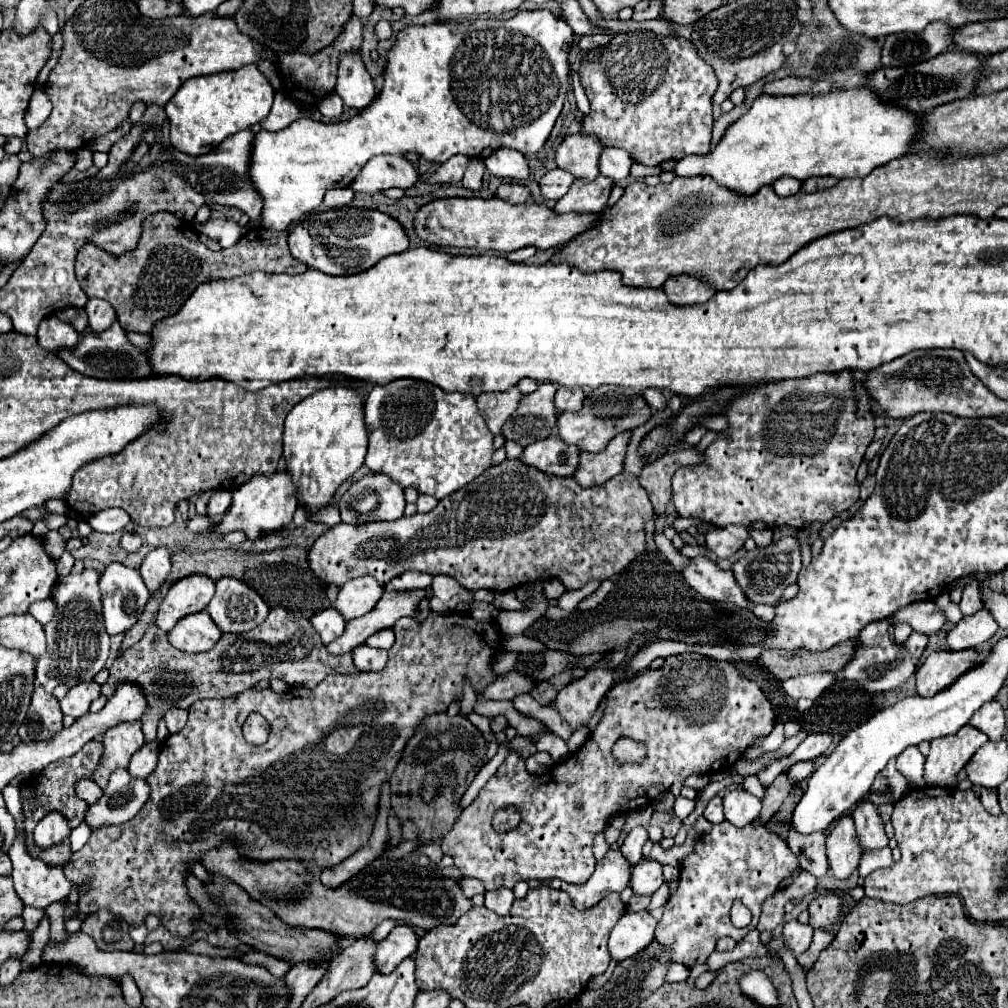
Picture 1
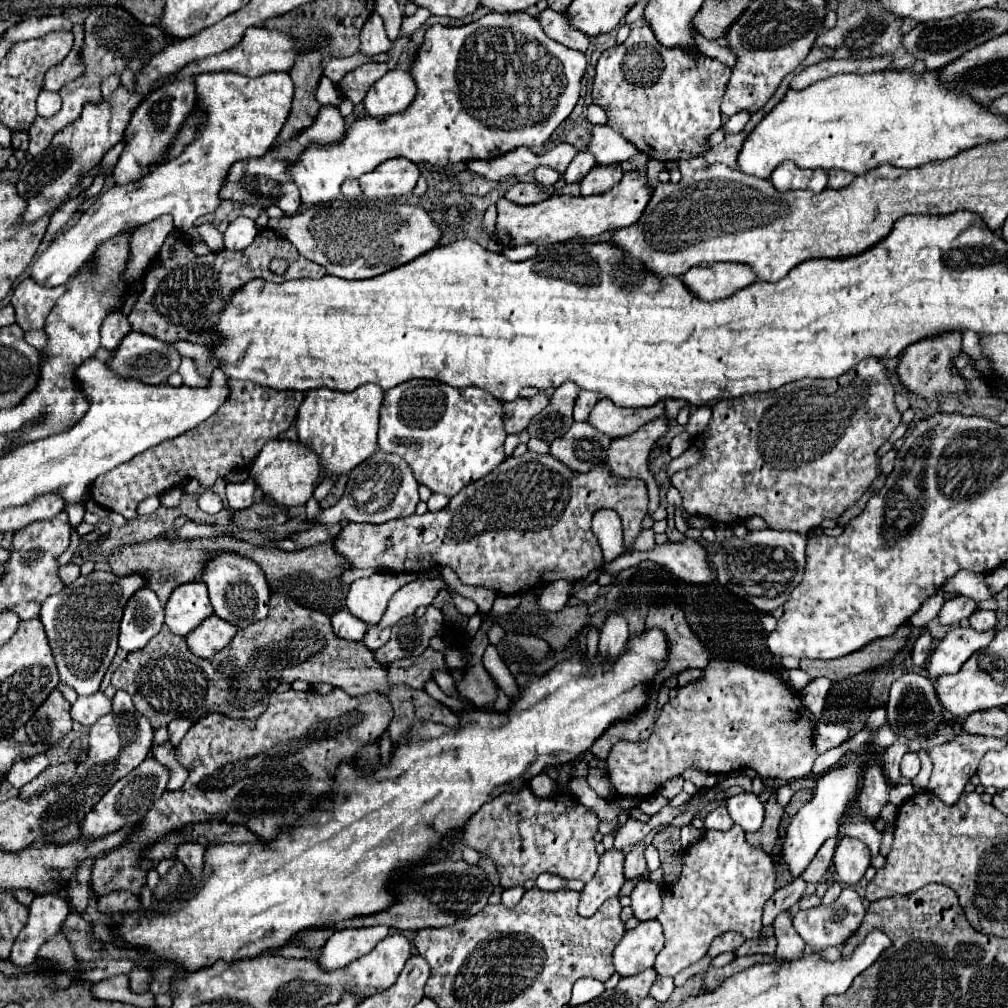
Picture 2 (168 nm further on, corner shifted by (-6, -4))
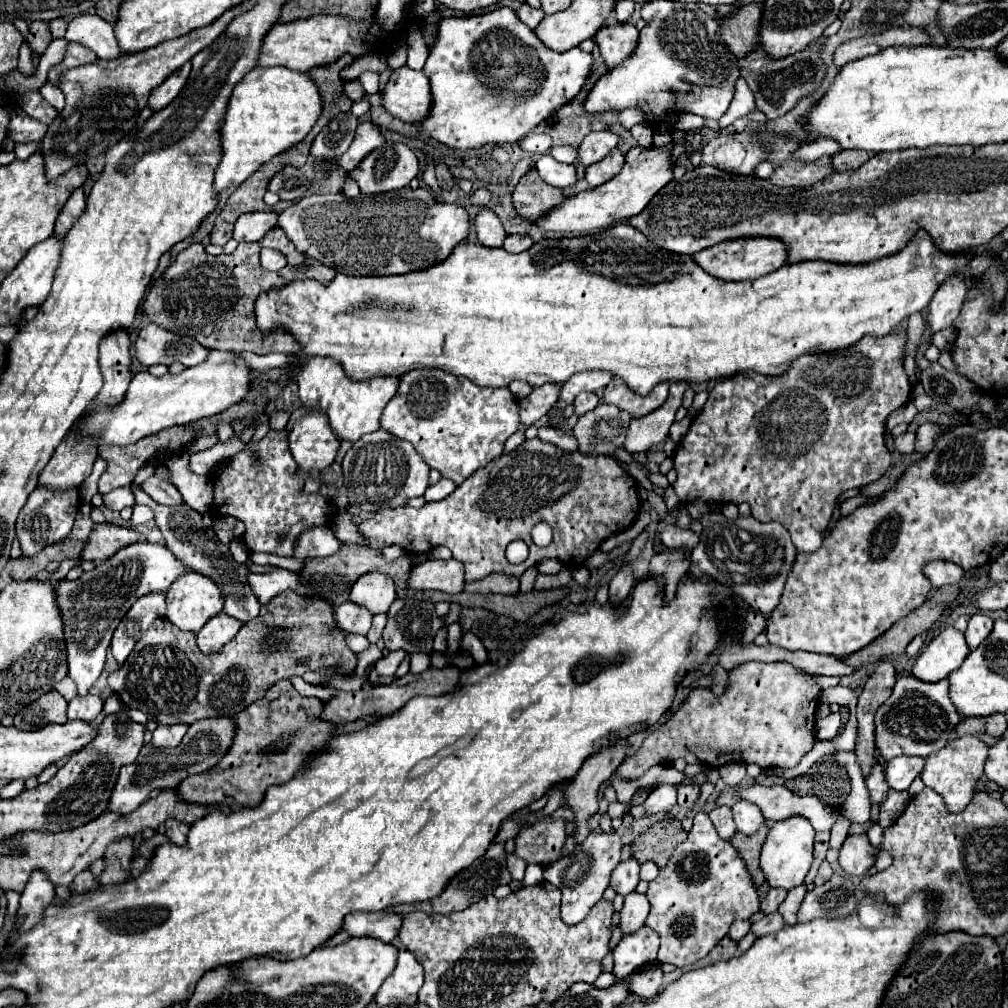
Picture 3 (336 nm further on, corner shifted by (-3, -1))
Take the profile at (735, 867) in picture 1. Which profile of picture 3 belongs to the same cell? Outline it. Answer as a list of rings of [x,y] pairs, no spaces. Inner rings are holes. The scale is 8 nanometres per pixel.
[[[698,812],[694,816],[694,826],[688,832],[688,838],[672,850],[666,866],[660,868],[658,876],[648,884],[646,896],[650,900],[650,914],[646,918],[646,926],[650,926],[662,940],[658,962],[670,962],[674,966],[688,966],[704,958],[728,934],[730,924],[734,920],[746,920],[760,910],[758,892],[750,880],[742,858],[738,856],[738,850],[728,840],[722,840],[718,836],[706,812]]]

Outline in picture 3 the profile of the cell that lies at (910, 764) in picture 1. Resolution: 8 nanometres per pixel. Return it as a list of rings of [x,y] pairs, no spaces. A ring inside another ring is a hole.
[[[896,756],[886,764],[884,778],[892,790],[908,790],[914,778],[918,778],[924,770],[926,760],[920,756]]]

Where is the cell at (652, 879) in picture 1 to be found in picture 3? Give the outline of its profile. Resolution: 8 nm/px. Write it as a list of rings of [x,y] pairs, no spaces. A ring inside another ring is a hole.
[[[632,892],[628,898],[624,898],[624,906],[620,910],[620,930],[622,934],[632,934],[640,926],[644,926],[644,920],[648,916],[648,898],[644,894]]]

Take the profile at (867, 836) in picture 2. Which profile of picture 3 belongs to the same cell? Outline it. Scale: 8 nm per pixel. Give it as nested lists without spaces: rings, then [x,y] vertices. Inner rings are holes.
[[[754,782],[750,786],[736,786],[732,792],[736,792],[742,800],[760,806],[764,818],[770,824],[792,816],[804,816],[814,826],[814,830],[830,830],[838,820],[838,812],[824,806],[818,798],[792,794],[792,790],[788,790],[784,784],[766,786]]]

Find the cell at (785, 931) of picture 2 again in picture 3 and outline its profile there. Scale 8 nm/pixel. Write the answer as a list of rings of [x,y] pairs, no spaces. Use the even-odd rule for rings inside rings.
[[[800,884],[800,886],[792,888],[792,890],[788,892],[786,900],[780,904],[778,912],[784,916],[786,924],[796,924],[796,922],[798,922],[798,920],[796,920],[796,914],[798,914],[798,908],[800,908],[802,900],[804,900],[804,894],[806,894],[806,886]]]

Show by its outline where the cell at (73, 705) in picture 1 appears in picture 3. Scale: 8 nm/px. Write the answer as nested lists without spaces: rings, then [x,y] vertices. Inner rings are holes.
[[[76,696],[68,702],[68,720],[84,720],[92,722],[102,712],[102,700],[100,696]]]

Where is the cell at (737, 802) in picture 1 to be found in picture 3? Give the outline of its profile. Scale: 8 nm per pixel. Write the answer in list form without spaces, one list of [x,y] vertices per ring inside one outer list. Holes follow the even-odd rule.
[[[738,800],[732,806],[732,814],[734,814],[734,822],[742,834],[754,834],[766,822],[760,808],[752,802],[740,802]]]

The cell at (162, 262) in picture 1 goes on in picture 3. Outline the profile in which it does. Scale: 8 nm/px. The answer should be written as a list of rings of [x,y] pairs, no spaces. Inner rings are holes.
[[[282,228],[270,230],[270,234],[266,234],[264,240],[256,244],[240,242],[236,252],[222,254],[222,256],[210,256],[204,252],[200,244],[192,244],[190,248],[178,254],[178,258],[166,268],[166,272],[150,288],[144,300],[144,314],[148,314],[150,322],[162,324],[164,328],[176,334],[188,334],[196,338],[202,346],[208,346],[212,350],[220,348],[220,350],[254,352],[254,354],[268,354],[268,352],[296,354],[300,350],[300,344],[292,334],[288,334],[288,330],[278,328],[272,334],[266,336],[262,334],[262,330],[256,326],[254,302],[260,292],[280,290],[298,278],[304,280],[312,278],[328,286],[336,276],[336,270],[324,266],[318,260],[310,262],[312,268],[308,272],[292,270],[292,266],[300,262],[306,262],[306,256],[296,250],[296,246],[288,240]],[[262,246],[280,250],[286,256],[288,266],[278,272],[266,274],[266,270],[260,266]]]

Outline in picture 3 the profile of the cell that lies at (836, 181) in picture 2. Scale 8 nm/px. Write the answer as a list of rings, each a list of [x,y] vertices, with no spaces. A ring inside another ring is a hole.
[[[842,150],[838,154],[832,156],[832,162],[836,166],[838,172],[844,172],[844,170],[856,170],[860,168],[864,162],[868,162],[874,154],[866,152],[866,150]]]

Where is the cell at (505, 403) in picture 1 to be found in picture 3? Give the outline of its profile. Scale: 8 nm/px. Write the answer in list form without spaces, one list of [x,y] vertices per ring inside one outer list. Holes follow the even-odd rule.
[[[544,384],[532,390],[532,394],[520,402],[520,430],[524,432],[528,426],[538,422],[548,410],[558,402],[560,386],[558,384]]]

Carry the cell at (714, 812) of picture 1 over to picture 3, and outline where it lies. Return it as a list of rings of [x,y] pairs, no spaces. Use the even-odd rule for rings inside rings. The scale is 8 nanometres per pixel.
[[[718,806],[710,812],[710,820],[714,822],[720,838],[724,840],[730,840],[734,834],[736,834],[736,824],[734,824],[734,818],[732,818],[732,810],[728,806]]]

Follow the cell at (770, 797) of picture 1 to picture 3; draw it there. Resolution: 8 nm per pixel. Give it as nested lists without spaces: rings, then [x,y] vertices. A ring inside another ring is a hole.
[[[762,826],[756,834],[752,836],[744,836],[744,834],[734,834],[732,836],[732,846],[740,852],[740,858],[744,860],[748,872],[752,874],[752,882],[754,886],[760,886],[764,882],[764,874],[758,866],[758,858],[760,858],[760,850],[762,850],[762,844],[766,840],[766,834],[768,834],[768,828]]]

